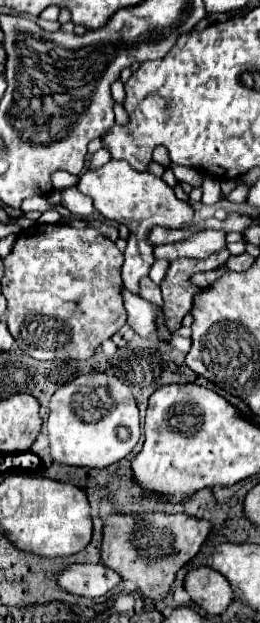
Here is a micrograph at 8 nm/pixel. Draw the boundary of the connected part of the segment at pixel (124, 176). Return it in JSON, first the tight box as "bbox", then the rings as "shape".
{"bbox":[78,161,194,295],"shape":[[[108,161],[104,167],[96,171],[88,171],[82,175],[78,183],[78,191],[94,199],[96,211],[100,211],[106,219],[116,219],[130,229],[128,247],[124,251],[124,265],[122,265],[122,283],[136,295],[138,281],[148,275],[154,263],[154,245],[148,241],[148,233],[152,227],[168,227],[168,229],[182,229],[192,223],[194,211],[190,203],[176,199],[172,187],[168,187],[162,179],[154,177],[152,173],[140,173],[130,167],[126,161]]]}

